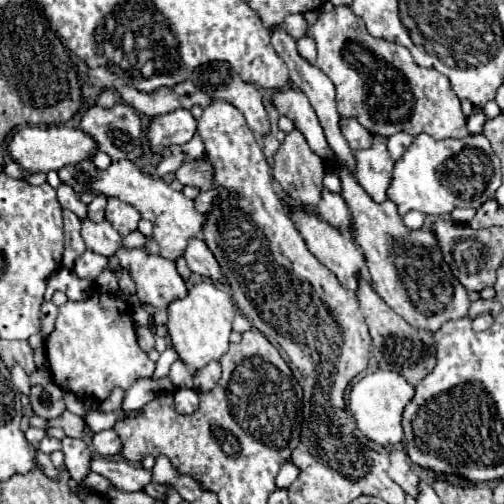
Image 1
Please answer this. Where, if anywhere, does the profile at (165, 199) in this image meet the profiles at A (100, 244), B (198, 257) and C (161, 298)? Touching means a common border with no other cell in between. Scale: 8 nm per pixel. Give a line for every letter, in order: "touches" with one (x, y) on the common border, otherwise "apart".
A: apart
B: touches (188, 244)
C: touches (164, 257)

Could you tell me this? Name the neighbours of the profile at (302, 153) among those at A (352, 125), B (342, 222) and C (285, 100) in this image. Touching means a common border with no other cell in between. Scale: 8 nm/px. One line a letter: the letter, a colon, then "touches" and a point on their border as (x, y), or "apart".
A: apart
B: touches (320, 196)
C: touches (310, 147)

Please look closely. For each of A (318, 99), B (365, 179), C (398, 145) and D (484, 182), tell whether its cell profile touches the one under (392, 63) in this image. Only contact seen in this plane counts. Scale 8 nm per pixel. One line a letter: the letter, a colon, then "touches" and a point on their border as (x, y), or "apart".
A: touches (334, 87)
B: touches (380, 135)
C: touches (401, 131)
D: touches (442, 138)

